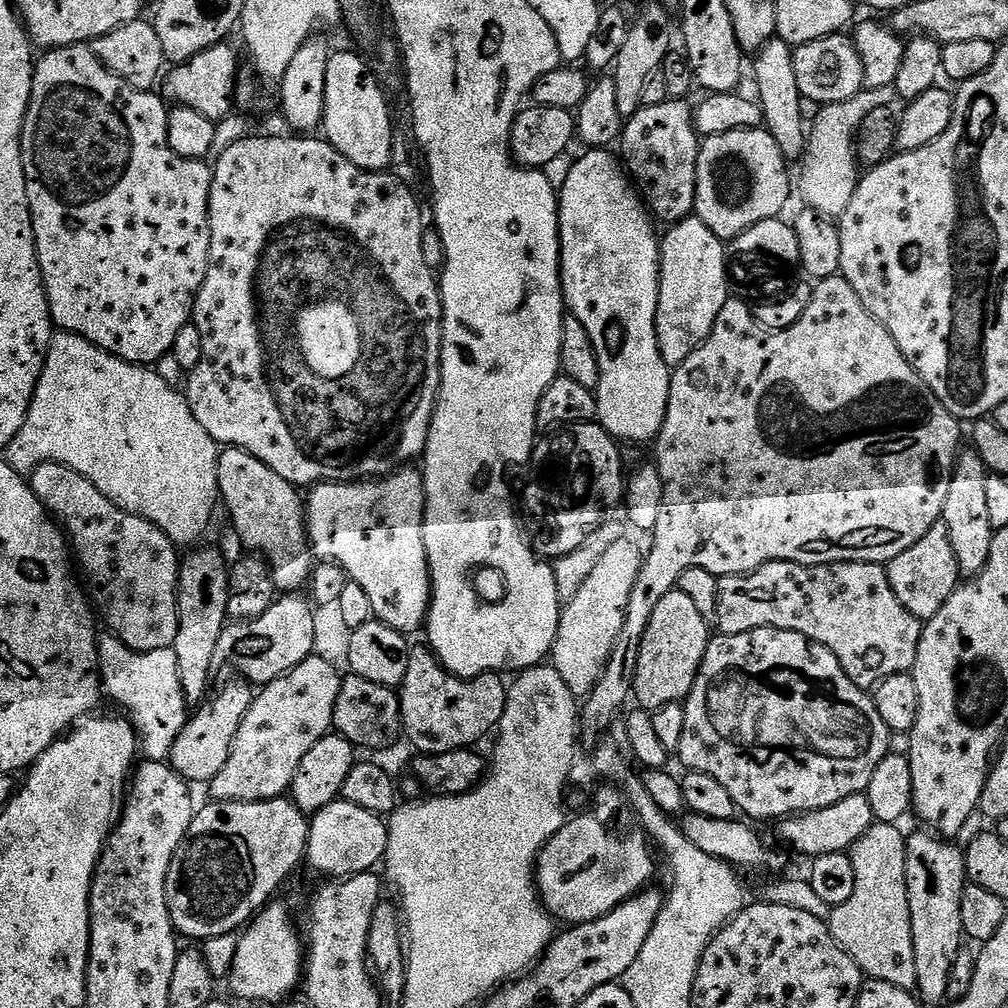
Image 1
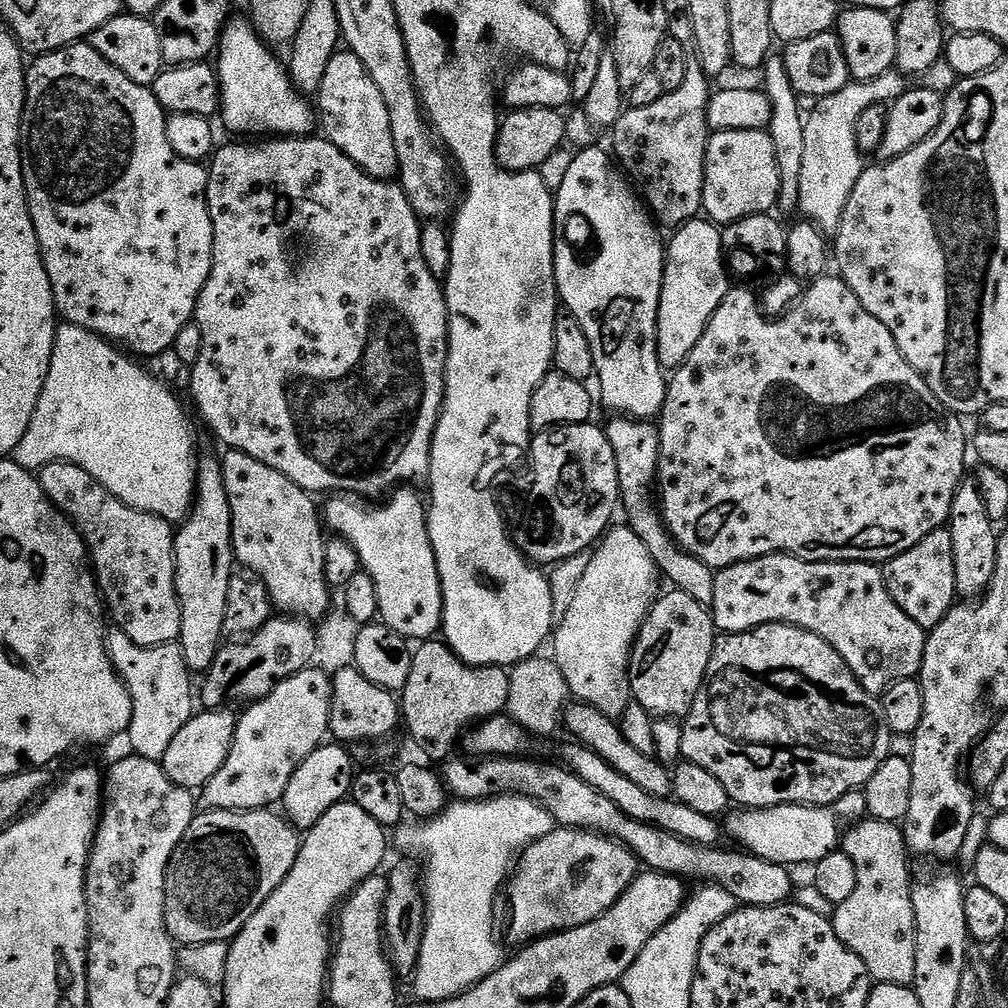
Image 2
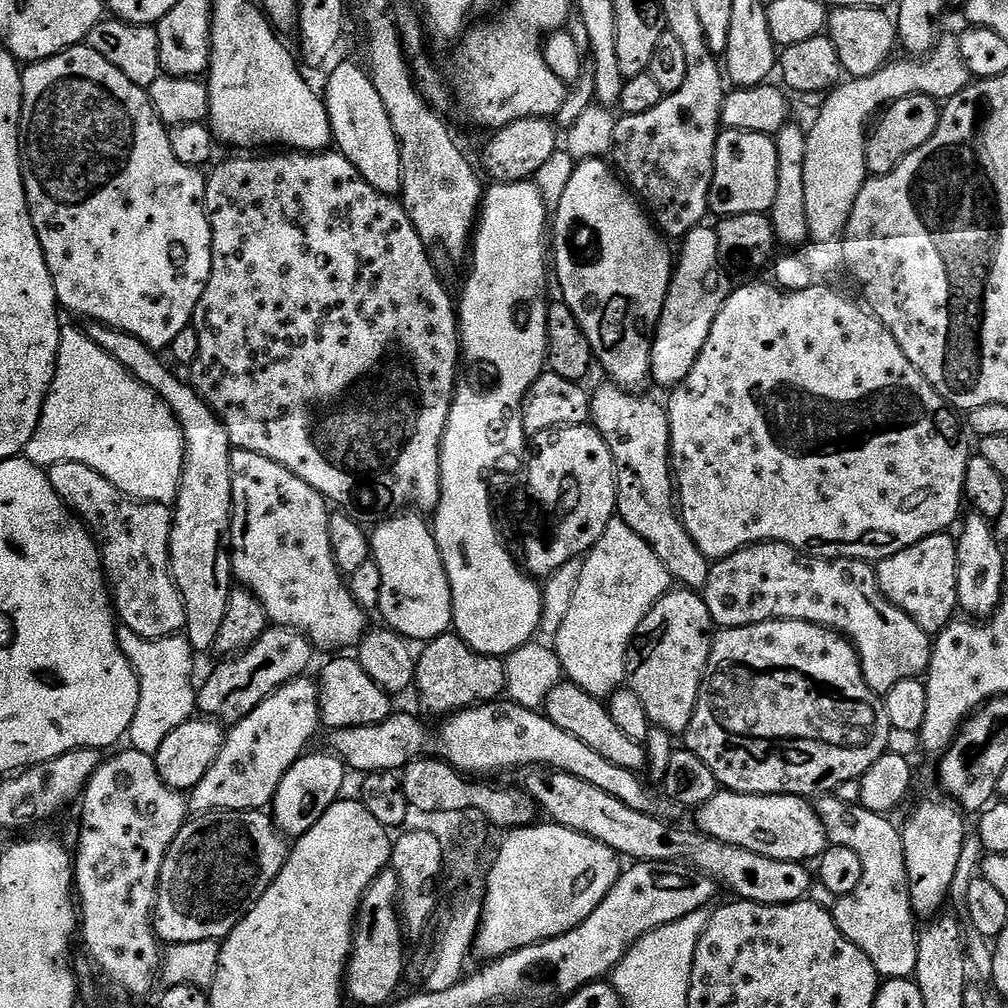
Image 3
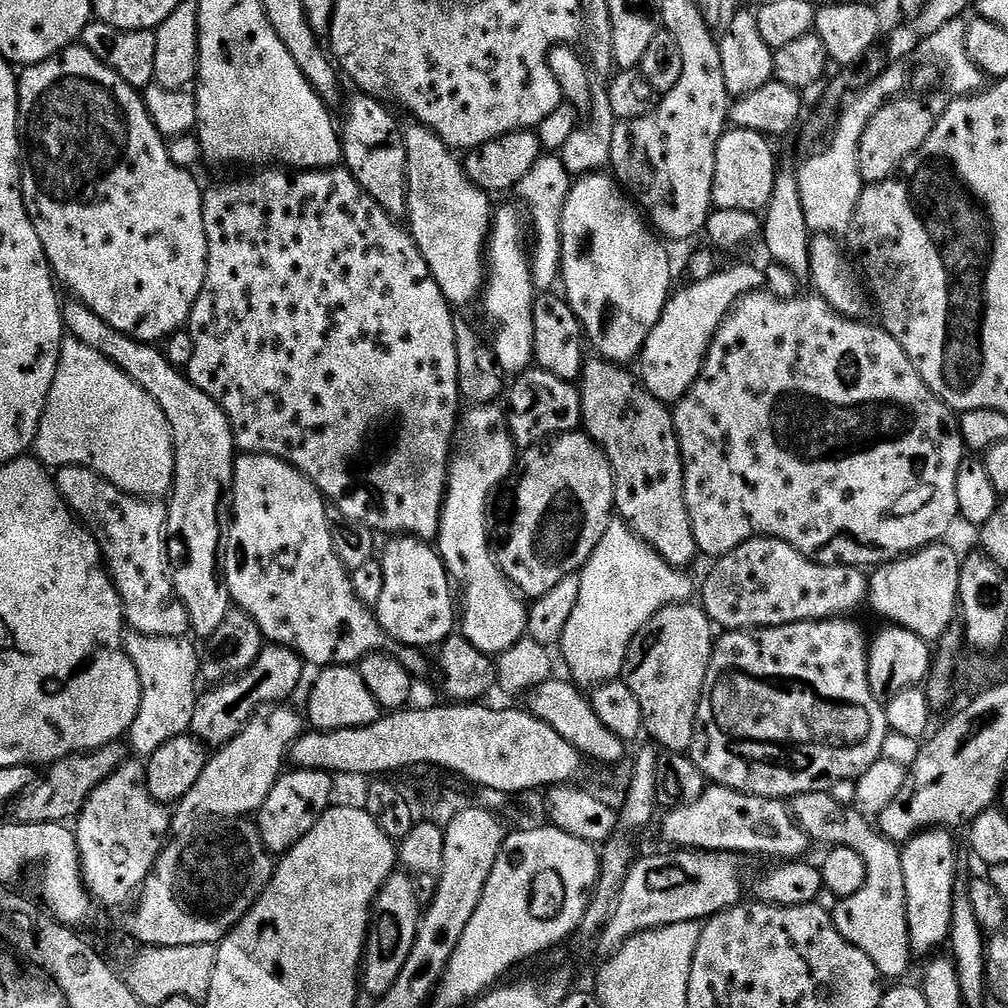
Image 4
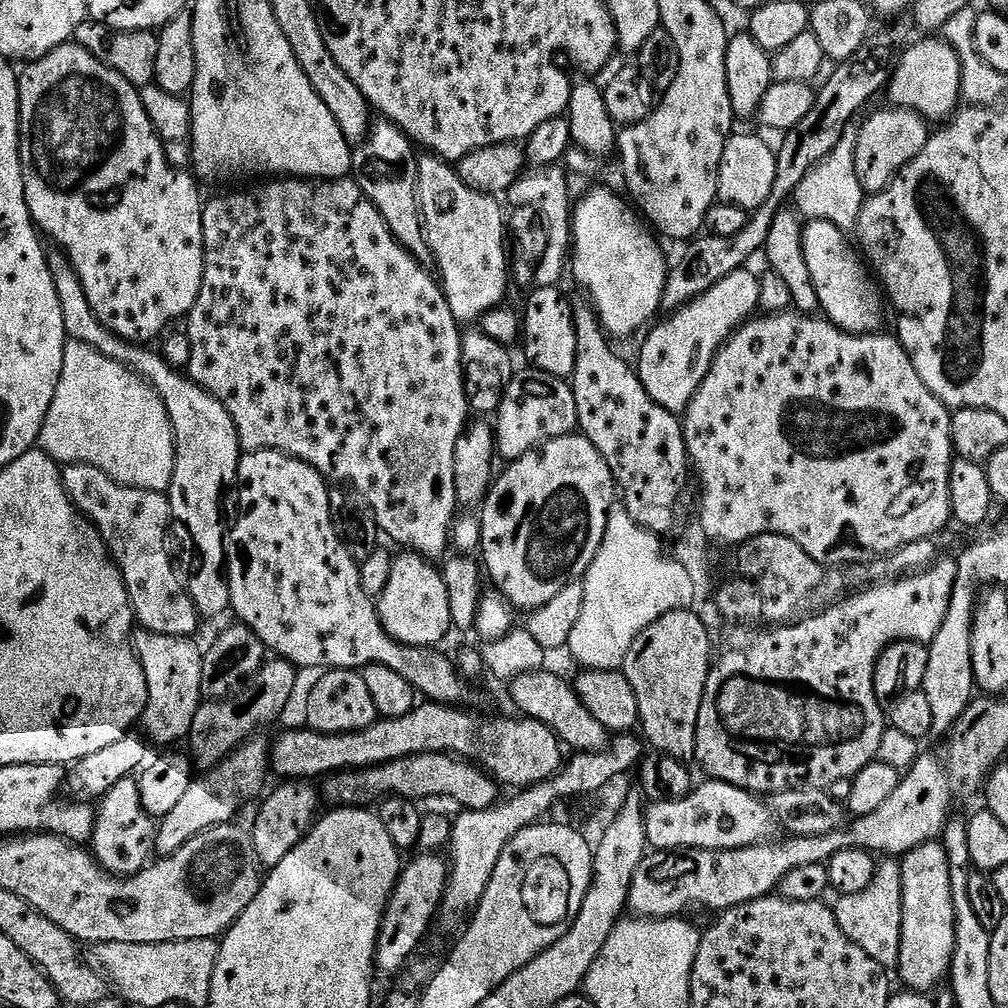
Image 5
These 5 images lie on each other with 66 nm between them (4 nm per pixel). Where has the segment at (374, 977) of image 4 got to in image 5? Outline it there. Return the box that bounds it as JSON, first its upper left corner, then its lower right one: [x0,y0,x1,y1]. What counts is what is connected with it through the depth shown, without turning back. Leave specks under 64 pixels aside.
[376,854,450,976]

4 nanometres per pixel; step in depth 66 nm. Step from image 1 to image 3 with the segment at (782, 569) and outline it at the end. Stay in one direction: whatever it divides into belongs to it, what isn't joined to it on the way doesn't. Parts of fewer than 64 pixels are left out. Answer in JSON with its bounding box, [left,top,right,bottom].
[702,544,933,698]

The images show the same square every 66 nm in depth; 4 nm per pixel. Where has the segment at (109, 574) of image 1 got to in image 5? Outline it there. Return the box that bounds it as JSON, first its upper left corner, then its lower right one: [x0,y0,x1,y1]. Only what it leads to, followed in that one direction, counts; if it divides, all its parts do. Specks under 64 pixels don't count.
[62,464,202,637]

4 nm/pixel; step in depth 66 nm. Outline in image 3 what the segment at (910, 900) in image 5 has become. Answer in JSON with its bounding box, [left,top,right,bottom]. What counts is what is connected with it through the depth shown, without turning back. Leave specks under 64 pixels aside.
[902,800,965,918]

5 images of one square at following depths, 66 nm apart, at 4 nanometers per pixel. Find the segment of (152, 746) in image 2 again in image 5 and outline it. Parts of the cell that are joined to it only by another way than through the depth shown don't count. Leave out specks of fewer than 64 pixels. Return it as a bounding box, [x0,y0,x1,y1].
[135,630,204,745]

